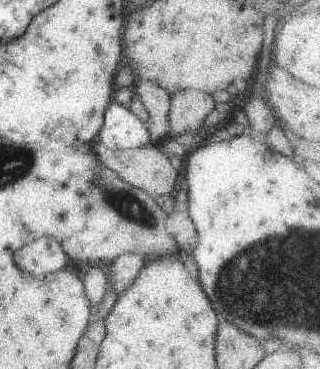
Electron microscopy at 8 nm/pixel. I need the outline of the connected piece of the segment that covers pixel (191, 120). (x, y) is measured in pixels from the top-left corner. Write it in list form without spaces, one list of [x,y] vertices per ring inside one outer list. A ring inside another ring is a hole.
[[[181,90],[170,98],[168,138],[175,138],[185,132],[201,134],[205,117],[215,109],[213,96],[197,90]]]

